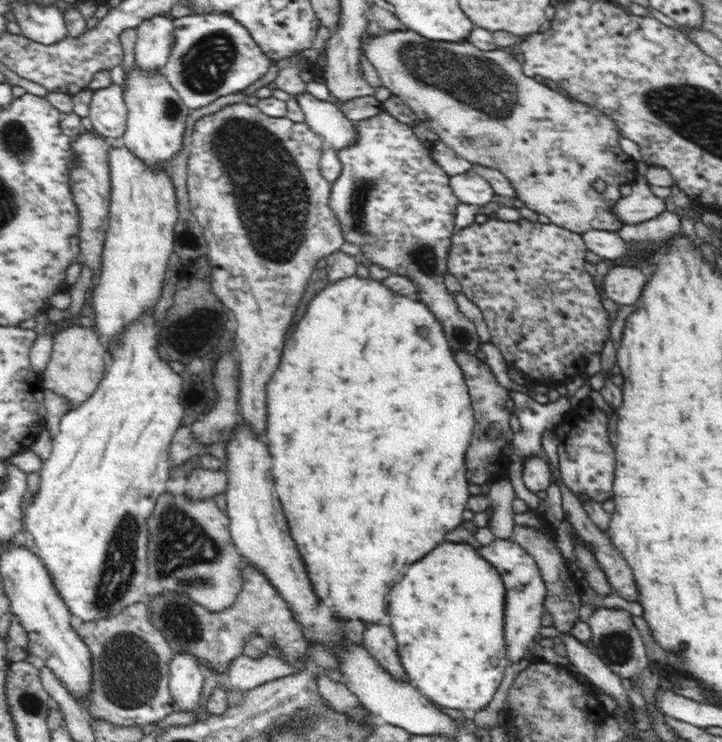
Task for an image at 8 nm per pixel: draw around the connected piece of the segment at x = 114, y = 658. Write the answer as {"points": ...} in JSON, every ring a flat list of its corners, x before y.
{"points":[[136,602,126,606,122,612,102,618,83,622,77,630,79,637,91,652,91,687,89,697,81,702,91,718,105,720,112,726,144,726,160,722,175,711,173,696,169,689,169,666,173,658,173,649,163,634,150,624,149,605]]}

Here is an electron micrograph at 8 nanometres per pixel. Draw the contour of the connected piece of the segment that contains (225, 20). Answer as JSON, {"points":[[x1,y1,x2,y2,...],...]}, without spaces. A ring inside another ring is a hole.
{"points":[[210,12,210,14,190,14,183,17,175,17,173,20,175,31,173,32,173,46,170,52,169,62,166,64,163,75,179,94,188,108,204,108,218,100,220,96,228,96,234,92,240,92,248,86,252,86,256,80,260,80,268,72,272,62,262,52,256,41,249,35,248,29,222,12]]}

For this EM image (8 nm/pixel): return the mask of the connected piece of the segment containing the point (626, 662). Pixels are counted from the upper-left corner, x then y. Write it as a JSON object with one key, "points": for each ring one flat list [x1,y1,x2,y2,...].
{"points":[[598,607,592,616,588,618,588,622,592,638,586,642,590,650,598,655,612,672,620,675,622,678,636,680,636,690,630,690,628,697,634,706,639,707,647,713,647,705,645,699,640,695,640,674,644,672,644,668,648,666,648,656,646,655,646,646,642,641,642,636,634,623,632,622,632,614,624,609]]}

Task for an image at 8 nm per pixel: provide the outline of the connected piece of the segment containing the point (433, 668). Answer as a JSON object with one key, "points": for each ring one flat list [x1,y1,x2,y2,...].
{"points":[[444,542,434,552,426,554,426,558,418,560,414,566,410,566,410,572,390,592,390,610,388,610,388,614,392,618,390,628,394,630,394,636,396,636,396,642,398,642,398,654,400,654,400,660,402,660,400,663,402,663,402,668,406,669,409,680,430,701,436,703,438,706,463,710,470,715,483,710,490,700,492,700,494,692,496,692,498,685,502,682,502,678,504,678,504,670,509,665,505,645,504,610,506,610,506,589,504,589,500,574,470,544,466,542,462,542,462,544,460,542]]}

